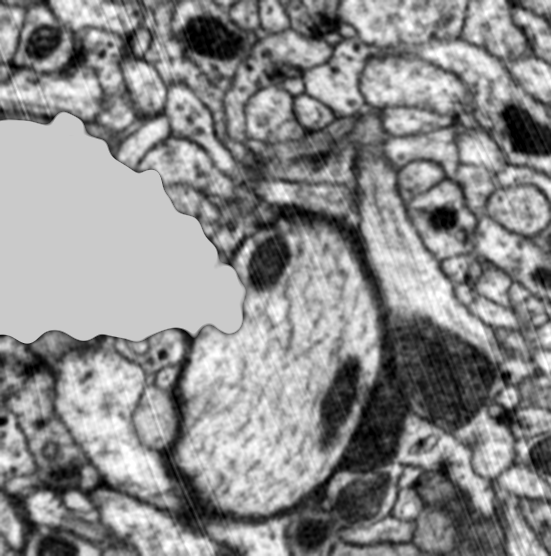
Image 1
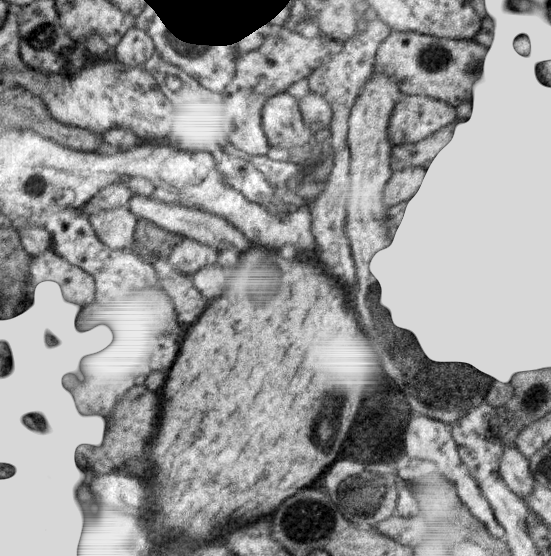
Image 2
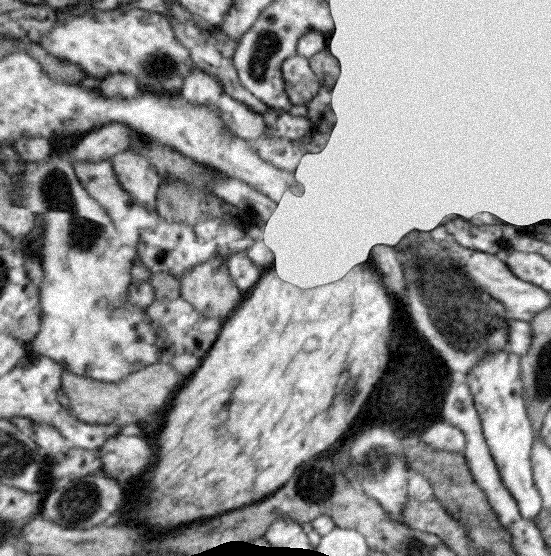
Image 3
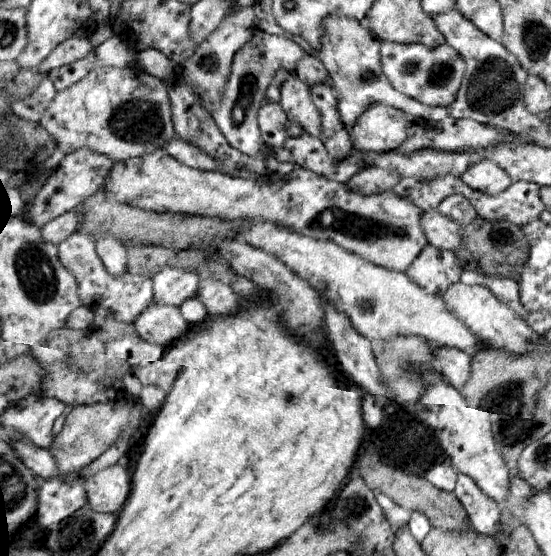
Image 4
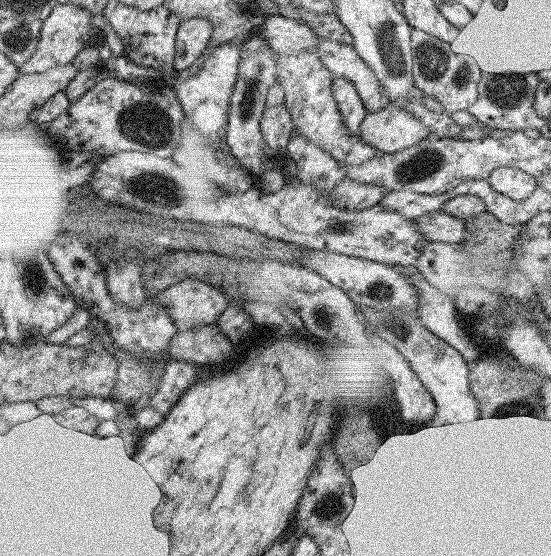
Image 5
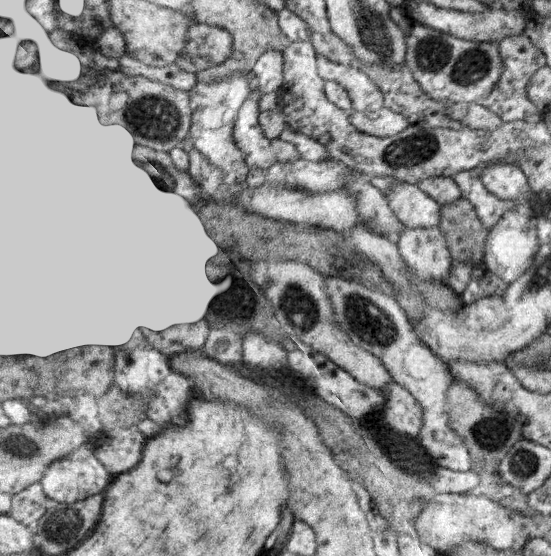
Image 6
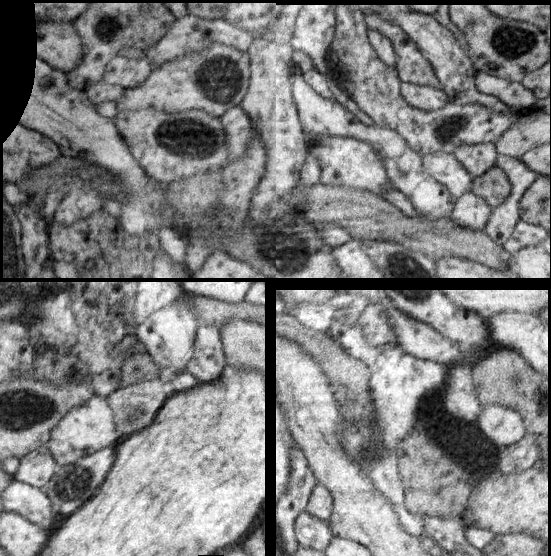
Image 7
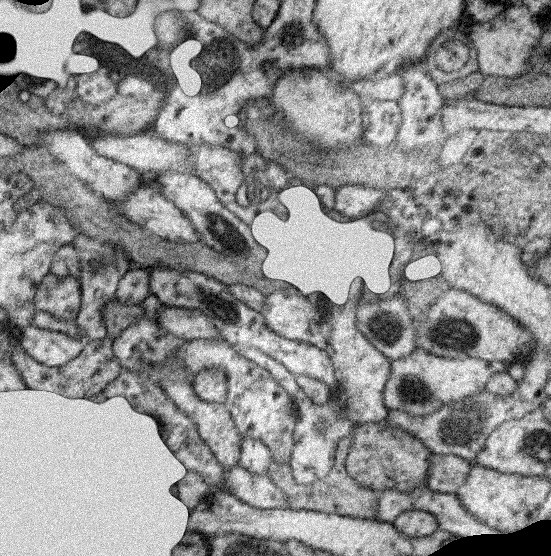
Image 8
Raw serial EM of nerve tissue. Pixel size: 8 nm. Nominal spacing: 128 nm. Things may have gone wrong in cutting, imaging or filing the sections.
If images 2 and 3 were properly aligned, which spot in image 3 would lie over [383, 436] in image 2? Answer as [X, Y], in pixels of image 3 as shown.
[411, 396]

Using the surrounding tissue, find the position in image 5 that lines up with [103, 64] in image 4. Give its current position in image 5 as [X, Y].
[111, 71]

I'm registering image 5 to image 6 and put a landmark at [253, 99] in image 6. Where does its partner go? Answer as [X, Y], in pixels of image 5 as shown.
[245, 97]

